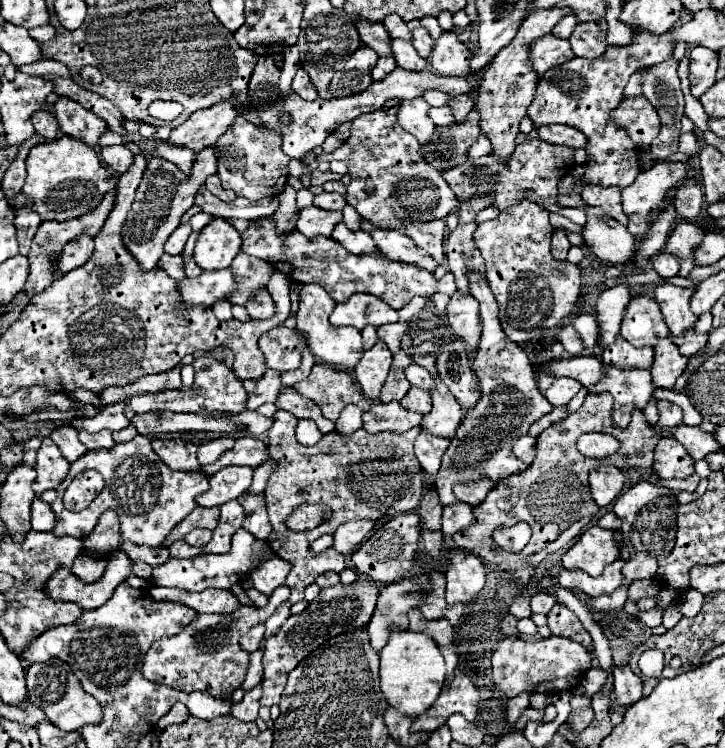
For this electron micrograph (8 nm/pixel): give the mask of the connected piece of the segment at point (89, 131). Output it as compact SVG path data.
M60 98L54 104L54 116L66 136L82 140L88 146L96 146L98 138L108 130L102 120L96 120L96 116L92 116L92 112L88 112L82 104L68 98Z

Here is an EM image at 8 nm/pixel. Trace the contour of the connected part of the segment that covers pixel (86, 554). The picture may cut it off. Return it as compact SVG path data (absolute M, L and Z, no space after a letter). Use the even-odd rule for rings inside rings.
M82 550L72 564L72 572L84 582L96 582L102 578L106 566L108 566L108 554L96 552L96 550L92 552Z

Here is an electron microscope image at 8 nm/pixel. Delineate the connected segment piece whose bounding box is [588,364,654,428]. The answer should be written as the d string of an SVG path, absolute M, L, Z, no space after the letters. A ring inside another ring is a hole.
M602 364L604 378L590 386L588 392L612 392L616 398L612 410L612 424L626 428L630 424L630 414L634 408L644 408L654 392L650 370L644 368L618 368Z

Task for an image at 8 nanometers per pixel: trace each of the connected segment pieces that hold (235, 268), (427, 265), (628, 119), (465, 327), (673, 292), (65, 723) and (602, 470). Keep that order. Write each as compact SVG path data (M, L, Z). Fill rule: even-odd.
M240 252L234 262L232 262L232 274L236 276L238 288L236 292L232 292L226 300L230 304L246 304L248 296L252 296L252 292L260 286L264 286L270 276L272 276L272 264L264 264L264 260L248 256L244 252Z
M362 218L360 228L364 228L378 244L378 248L382 250L382 254L388 260L396 260L396 262L404 262L404 264L414 264L420 270L426 270L430 274L436 272L438 264L432 256L426 256L426 252L422 248L418 248L414 244L412 238L408 238L406 234L398 232L398 230L382 230L376 224L372 224L370 220Z
M634 96L634 98L622 100L620 106L616 110L612 110L612 120L616 120L616 124L624 126L628 130L632 142L644 150L650 148L652 140L660 132L658 112L644 96Z
M454 292L446 306L448 324L456 338L462 338L472 348L480 342L480 320L478 320L478 300L472 294Z
M662 284L654 292L654 298L660 304L662 316L668 324L672 336L684 336L698 320L698 316L692 314L692 310L690 310L690 298L692 298L694 290L696 290L696 286L680 288L680 286L672 286L672 284Z
M50 660L46 664L32 664L26 672L26 688L28 696L34 706L46 712L46 718L64 732L80 730L86 724L100 724L102 722L102 708L94 696L88 696L82 688L78 678L74 676L72 668L62 660Z
M598 466L590 470L592 498L600 508L610 506L624 488L624 474L616 466Z

